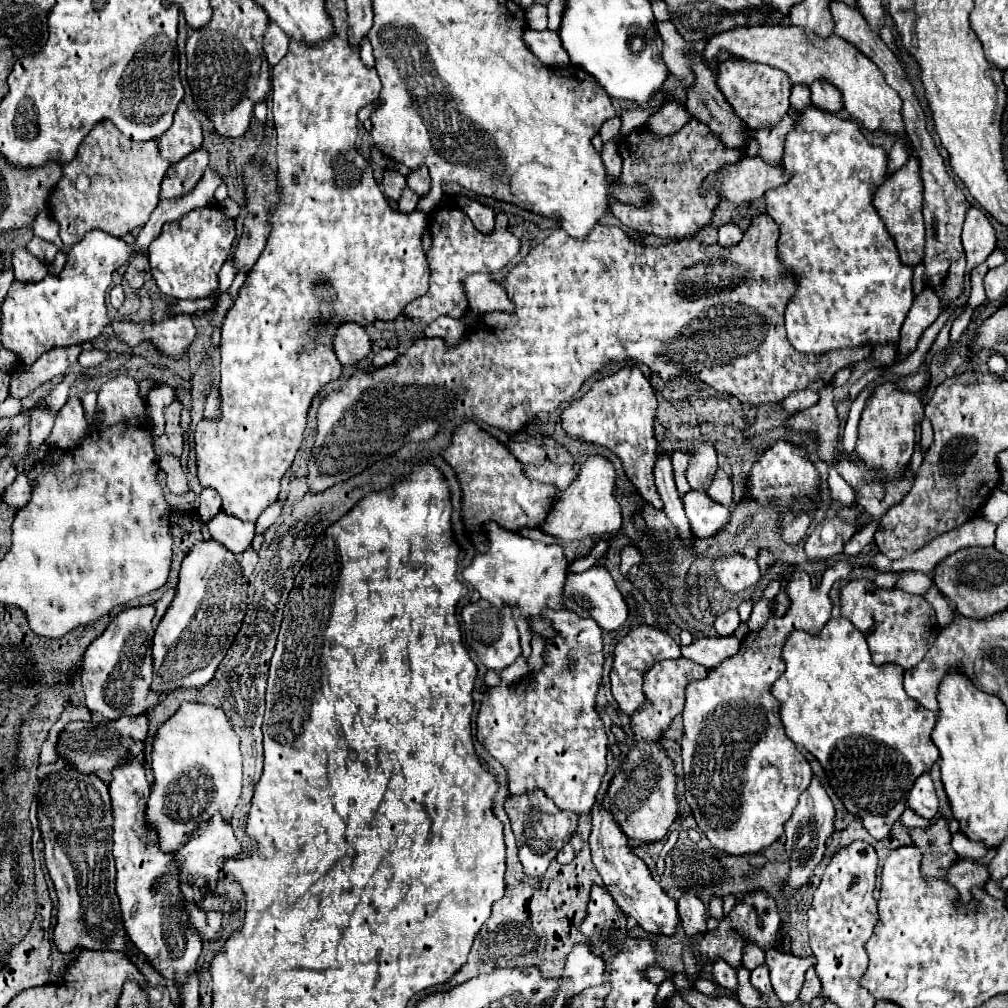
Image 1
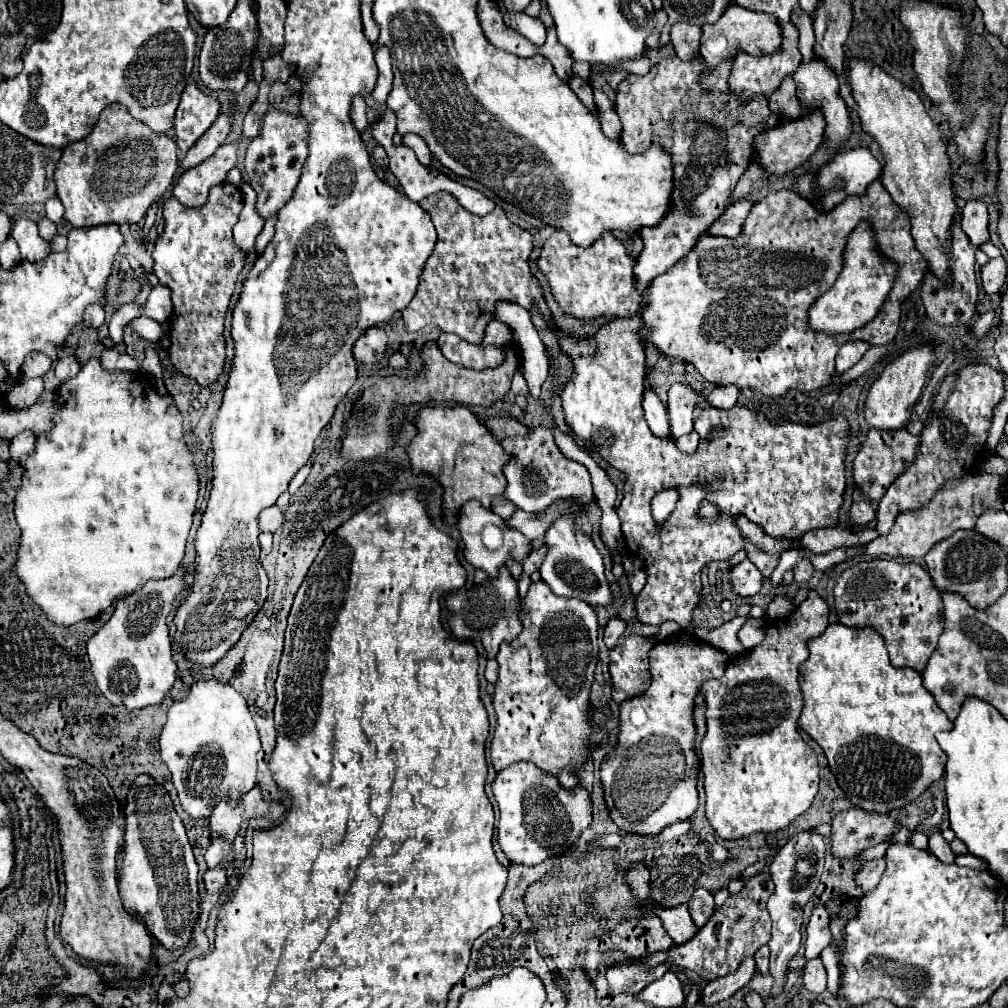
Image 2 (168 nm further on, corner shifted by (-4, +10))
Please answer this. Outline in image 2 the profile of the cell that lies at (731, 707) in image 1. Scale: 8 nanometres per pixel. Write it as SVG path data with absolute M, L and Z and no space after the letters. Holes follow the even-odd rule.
M811 590L809 598L793 610L785 622L771 624L763 644L755 646L739 658L731 658L727 672L719 680L701 686L707 702L707 734L701 742L701 774L707 794L707 820L715 832L725 838L743 838L753 832L777 832L787 828L813 802L819 788L817 756L799 734L799 714L803 698L799 690L799 666L809 658L807 642L821 636L829 626L827 602Z

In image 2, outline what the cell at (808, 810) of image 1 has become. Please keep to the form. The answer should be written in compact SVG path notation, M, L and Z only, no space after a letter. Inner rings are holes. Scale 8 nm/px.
M805 830L801 834L795 834L773 858L769 870L771 870L771 878L775 882L775 892L767 902L767 910L771 914L771 922L773 922L773 936L769 940L769 948L771 948L771 964L769 964L769 972L775 978L775 986L771 990L773 996L777 996L785 984L785 970L789 960L795 956L795 952L799 950L799 942L801 942L801 916L803 916L803 908L805 904L811 900L811 896L815 894L817 886L819 886L819 878L823 874L823 862L825 862L825 840L823 836Z

